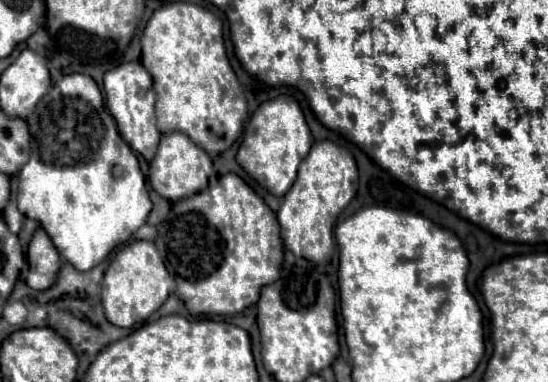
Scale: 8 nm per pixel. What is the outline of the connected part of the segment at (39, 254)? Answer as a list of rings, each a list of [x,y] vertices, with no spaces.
[[[37,228],[29,242],[27,261],[29,264],[27,284],[33,290],[47,290],[49,286],[55,284],[57,272],[61,268],[61,256],[43,228]]]

